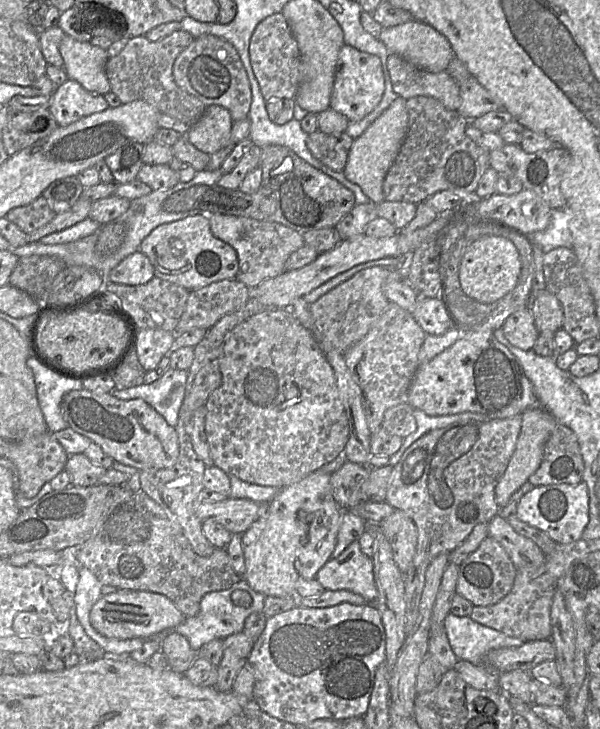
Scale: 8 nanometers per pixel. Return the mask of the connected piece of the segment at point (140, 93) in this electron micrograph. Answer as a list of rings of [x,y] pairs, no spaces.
[[[182,29],[153,42],[144,35],[131,38],[119,54],[106,62],[105,72],[110,91],[122,104],[142,100],[154,106],[160,113],[165,113],[190,126],[193,125],[203,115],[206,105],[181,89],[173,77],[176,58],[193,40],[194,37]]]

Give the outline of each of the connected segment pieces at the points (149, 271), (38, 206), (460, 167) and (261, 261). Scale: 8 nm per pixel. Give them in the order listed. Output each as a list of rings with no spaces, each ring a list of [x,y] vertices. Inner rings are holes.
[[[140,251],[125,257],[108,274],[108,281],[124,285],[141,285],[155,276],[149,258]]]
[[[40,195],[31,203],[11,209],[7,219],[14,223],[25,234],[29,235],[38,228],[50,222],[56,213],[47,200]]]
[[[417,96],[407,100],[408,127],[405,139],[383,183],[384,201],[420,204],[441,191],[475,195],[481,177],[490,167],[490,151],[467,136],[470,123],[458,111],[447,109],[439,100]]]
[[[220,213],[208,214],[208,219],[214,237],[235,249],[239,260],[239,271],[235,279],[250,289],[255,289],[263,281],[283,274],[290,255],[306,245],[302,233],[276,222]]]

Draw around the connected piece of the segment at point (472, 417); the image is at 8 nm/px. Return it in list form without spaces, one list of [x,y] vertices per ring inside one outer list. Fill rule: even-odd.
[[[414,408],[413,415],[416,419],[416,429],[403,438],[403,444],[399,449],[400,452],[405,452],[415,440],[431,430],[444,428],[458,421],[486,421],[482,415],[470,412],[431,416],[419,408]]]

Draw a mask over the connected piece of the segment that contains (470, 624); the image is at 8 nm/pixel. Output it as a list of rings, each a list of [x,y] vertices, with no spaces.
[[[449,613],[443,626],[451,649],[458,660],[466,660],[498,675],[501,672],[487,668],[487,654],[494,649],[517,647],[524,643],[518,638],[477,623],[470,616],[456,616]]]

